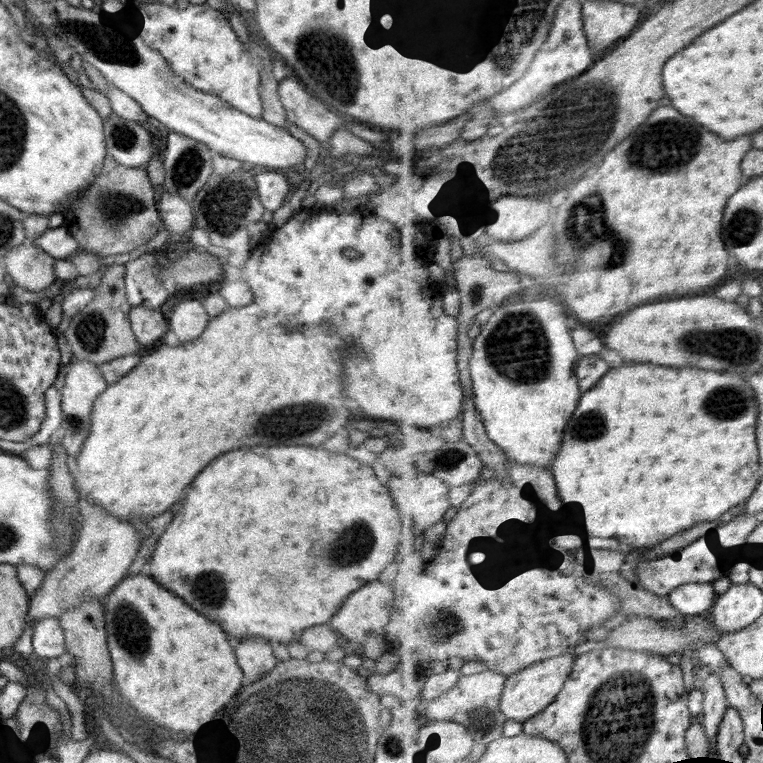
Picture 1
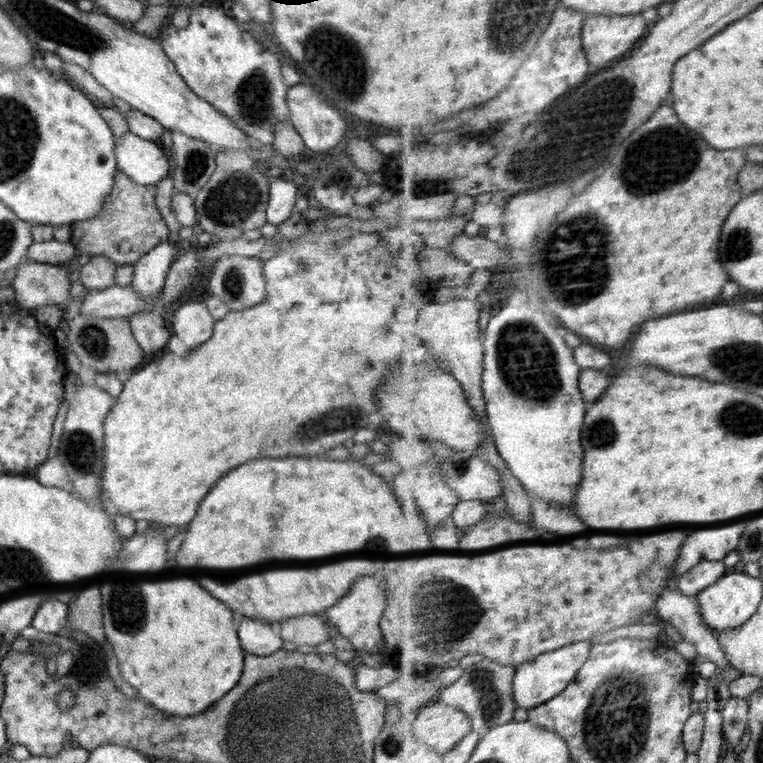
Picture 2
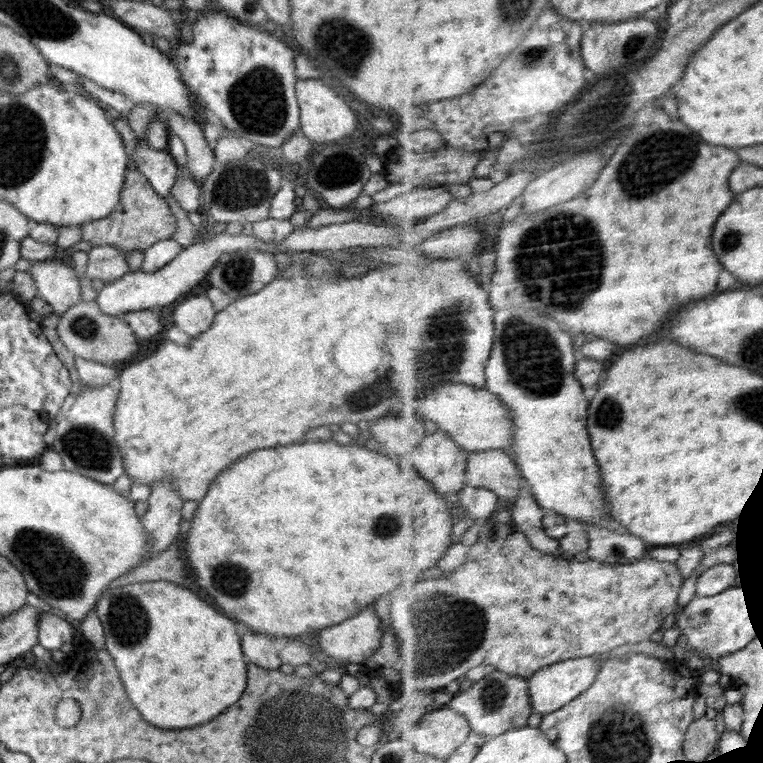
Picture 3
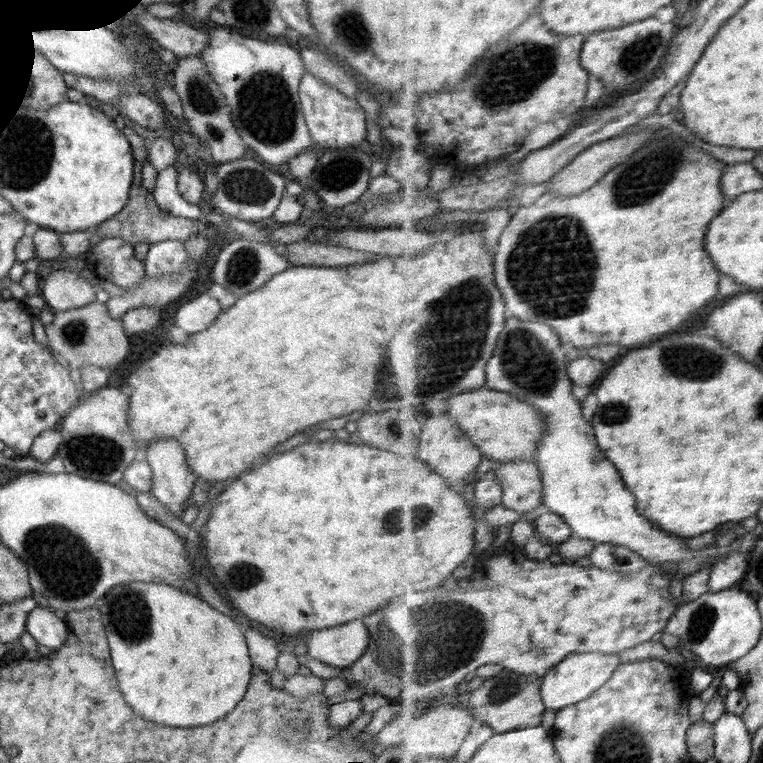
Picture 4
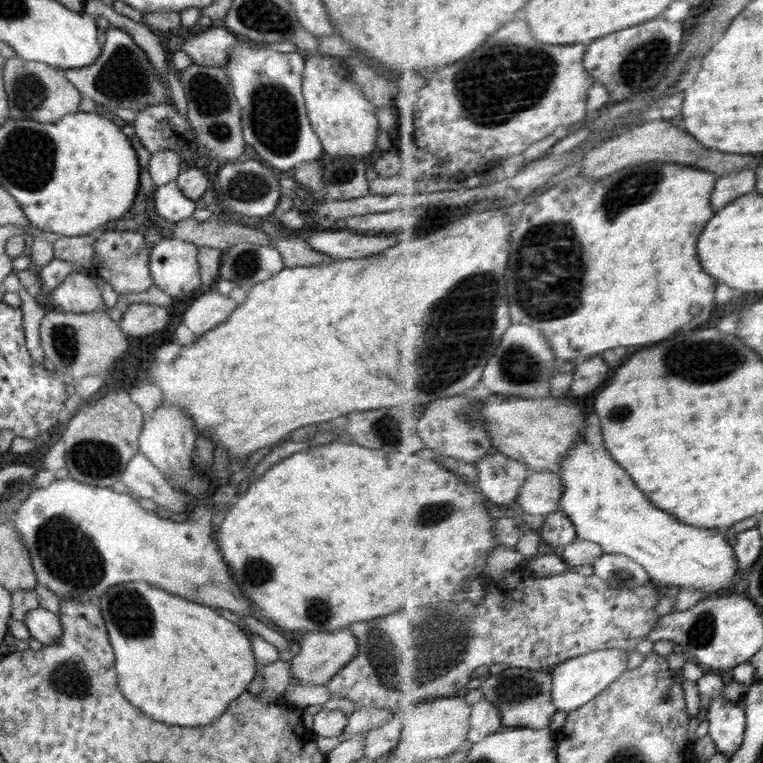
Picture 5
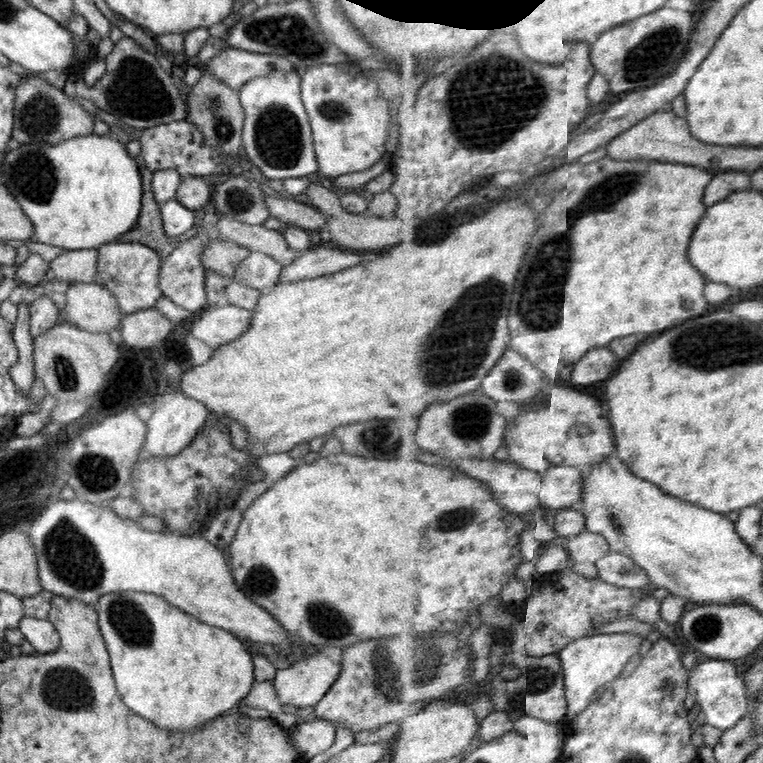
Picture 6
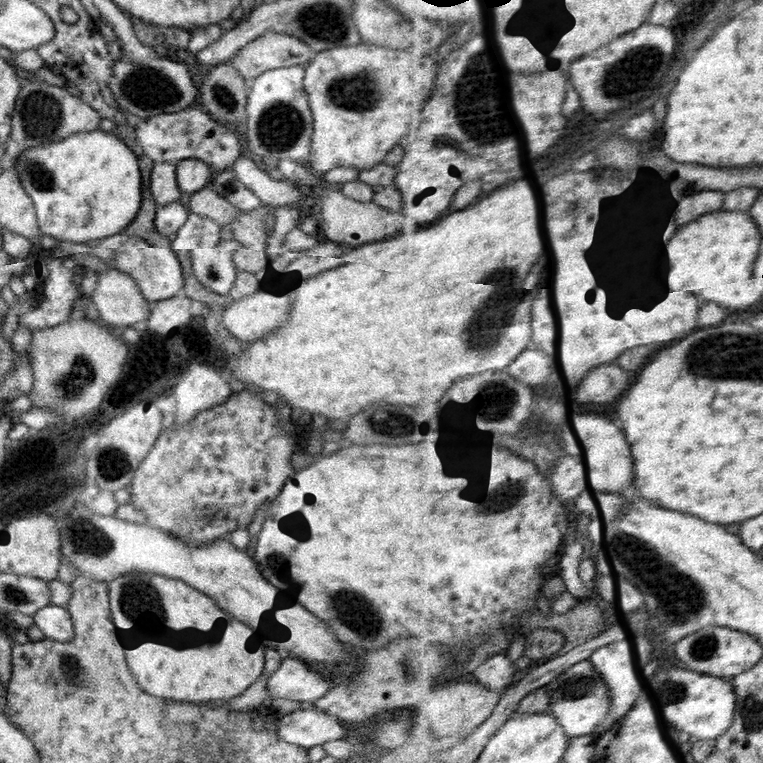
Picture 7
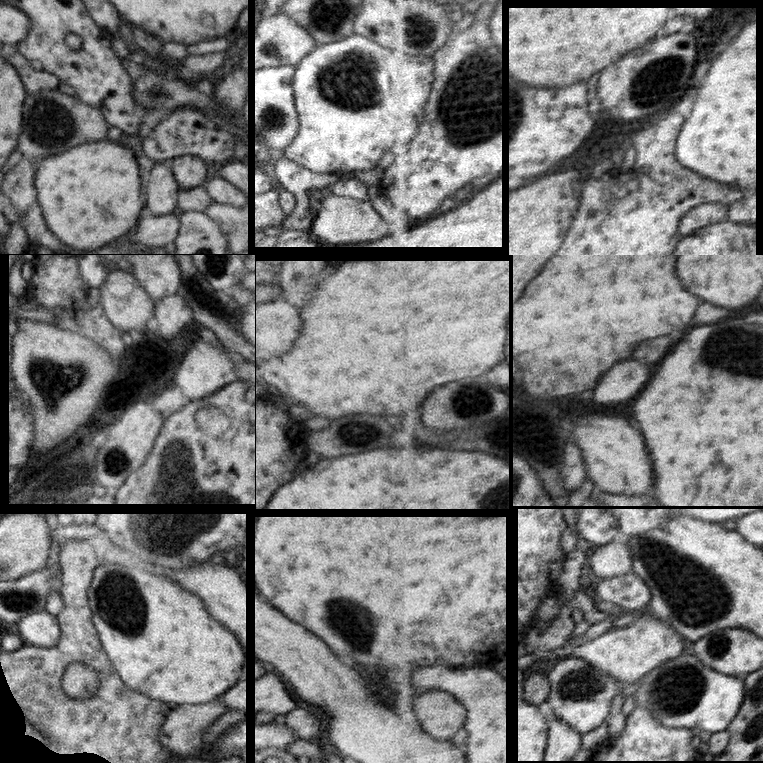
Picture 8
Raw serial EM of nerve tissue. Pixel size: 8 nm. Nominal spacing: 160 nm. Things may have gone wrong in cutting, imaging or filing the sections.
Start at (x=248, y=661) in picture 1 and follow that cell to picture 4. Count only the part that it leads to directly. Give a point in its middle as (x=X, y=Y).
(x=263, y=652)

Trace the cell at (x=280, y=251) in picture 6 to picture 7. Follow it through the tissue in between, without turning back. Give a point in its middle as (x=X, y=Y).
(x=204, y=202)

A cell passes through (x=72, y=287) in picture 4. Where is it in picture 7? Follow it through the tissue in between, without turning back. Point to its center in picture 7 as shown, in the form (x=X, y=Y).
(x=118, y=299)

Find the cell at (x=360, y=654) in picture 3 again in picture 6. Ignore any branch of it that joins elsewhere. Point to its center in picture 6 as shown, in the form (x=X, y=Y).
(x=303, y=686)

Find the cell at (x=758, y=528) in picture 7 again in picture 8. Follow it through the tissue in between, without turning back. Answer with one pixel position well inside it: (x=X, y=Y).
(x=761, y=528)

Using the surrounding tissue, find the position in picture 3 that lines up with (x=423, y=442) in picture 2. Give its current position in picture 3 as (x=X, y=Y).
(x=422, y=431)

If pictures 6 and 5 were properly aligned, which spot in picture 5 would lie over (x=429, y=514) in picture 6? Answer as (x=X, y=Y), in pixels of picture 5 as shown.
(x=430, y=503)

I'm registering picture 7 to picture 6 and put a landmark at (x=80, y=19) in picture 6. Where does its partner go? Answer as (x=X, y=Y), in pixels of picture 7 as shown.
(x=75, y=7)

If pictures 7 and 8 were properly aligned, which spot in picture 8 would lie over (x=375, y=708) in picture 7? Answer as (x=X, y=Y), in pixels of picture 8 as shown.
(x=358, y=716)

